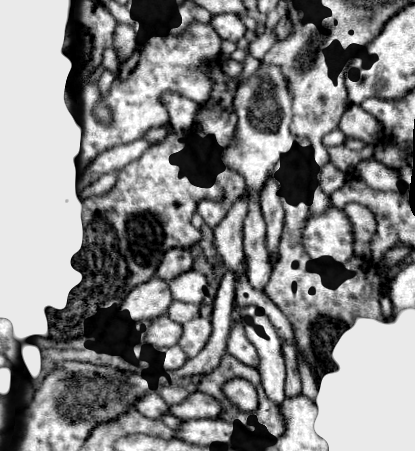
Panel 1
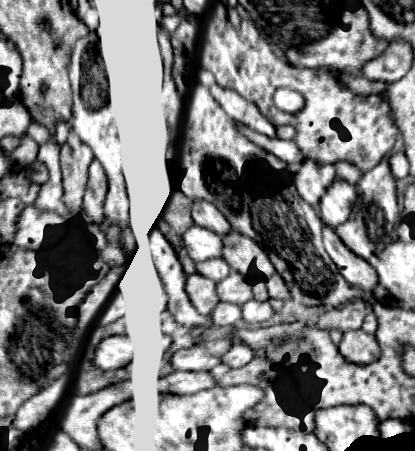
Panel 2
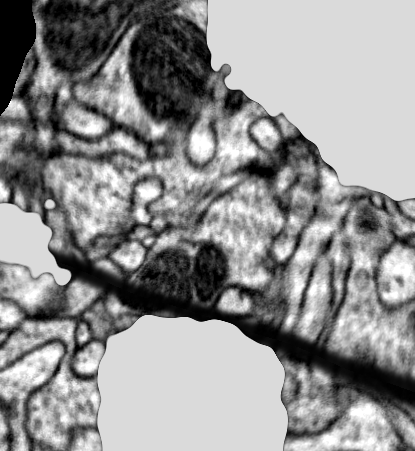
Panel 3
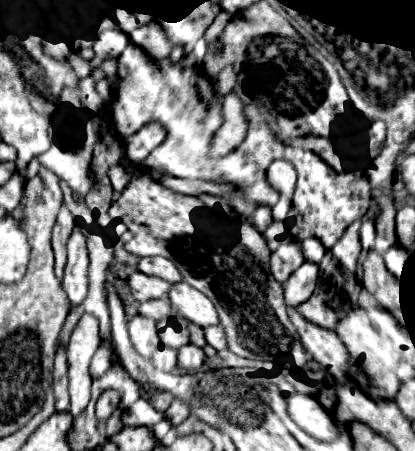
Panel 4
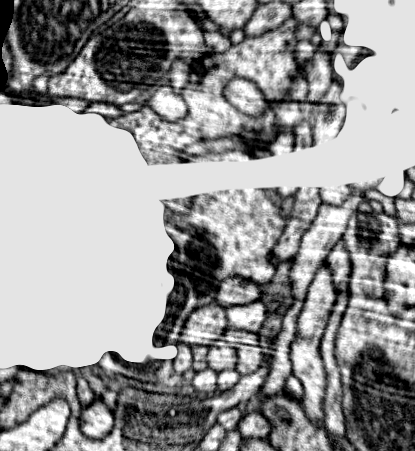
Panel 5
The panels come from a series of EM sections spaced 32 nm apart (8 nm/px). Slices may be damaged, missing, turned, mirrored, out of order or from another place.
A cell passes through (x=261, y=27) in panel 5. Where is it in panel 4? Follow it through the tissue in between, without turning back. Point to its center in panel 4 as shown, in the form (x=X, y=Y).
(x=149, y=36)

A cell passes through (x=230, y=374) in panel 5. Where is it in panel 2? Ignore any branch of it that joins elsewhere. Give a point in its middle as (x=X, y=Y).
(x=224, y=316)

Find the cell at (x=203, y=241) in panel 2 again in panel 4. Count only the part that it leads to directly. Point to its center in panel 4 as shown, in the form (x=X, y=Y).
(x=144, y=287)

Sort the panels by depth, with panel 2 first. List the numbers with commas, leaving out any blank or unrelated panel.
2, 1, 4, 3, 5

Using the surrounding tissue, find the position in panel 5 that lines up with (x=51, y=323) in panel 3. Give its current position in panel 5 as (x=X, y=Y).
(x=49, y=375)

